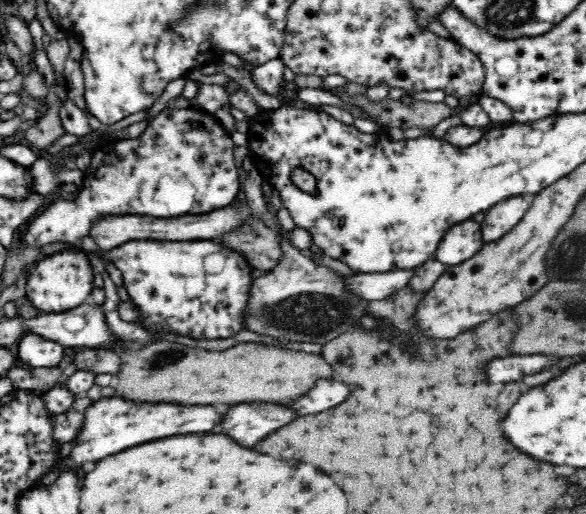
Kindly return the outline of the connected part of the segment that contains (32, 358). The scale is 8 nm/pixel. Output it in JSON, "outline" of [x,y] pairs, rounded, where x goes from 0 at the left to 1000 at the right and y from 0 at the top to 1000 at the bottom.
{"outline":[[[43,650],[31,665],[31,693],[41,706],[68,714],[102,712],[118,679],[61,650]]]}

